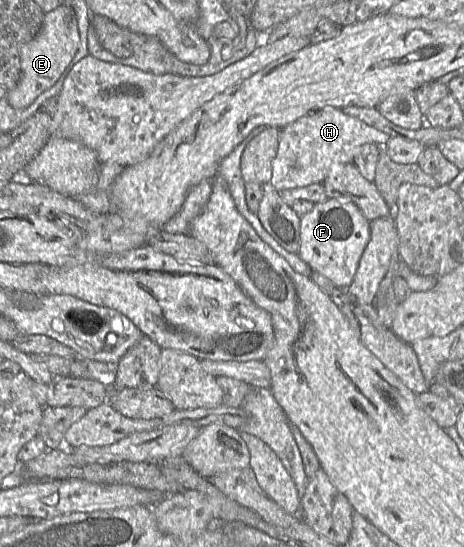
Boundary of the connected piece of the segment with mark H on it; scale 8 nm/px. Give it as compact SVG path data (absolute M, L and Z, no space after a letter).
M326 106L280 129L269 184L280 192L285 189L322 183L333 166L352 162L364 144L374 143L385 146L390 138L391 136L387 133L345 114L340 108Z

